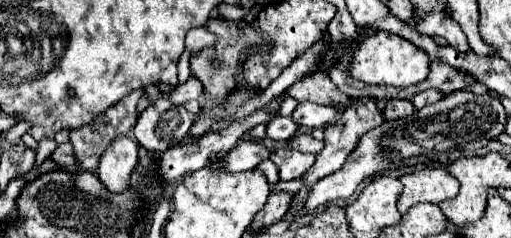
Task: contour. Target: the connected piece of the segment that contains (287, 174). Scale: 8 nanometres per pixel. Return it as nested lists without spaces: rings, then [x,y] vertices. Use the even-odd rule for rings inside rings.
[[[276,149],[272,151],[272,161],[278,165],[280,169],[280,181],[292,181],[292,179],[300,179],[314,163],[312,153],[300,153],[296,149]]]

